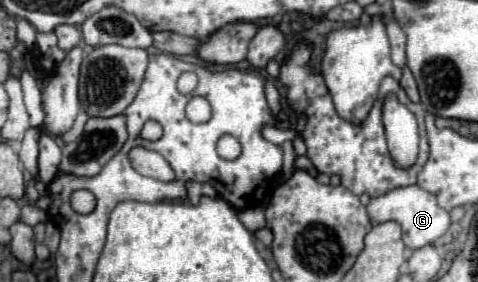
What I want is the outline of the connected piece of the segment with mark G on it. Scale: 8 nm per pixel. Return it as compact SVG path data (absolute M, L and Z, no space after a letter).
M406 186L406 188L390 190L386 196L372 198L366 208L368 208L368 216L372 220L376 220L376 222L388 222L388 220L398 222L402 226L404 244L410 250L418 250L418 248L426 246L426 244L436 242L450 228L450 214L444 208L438 206L434 194L422 190L420 186Z

